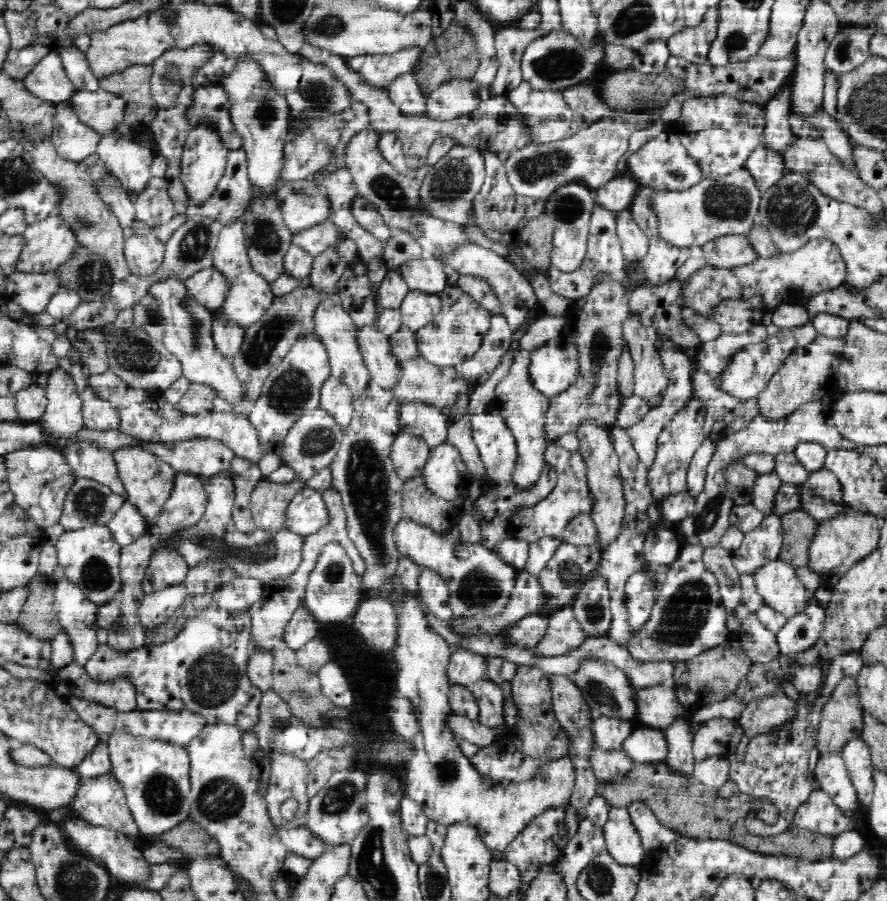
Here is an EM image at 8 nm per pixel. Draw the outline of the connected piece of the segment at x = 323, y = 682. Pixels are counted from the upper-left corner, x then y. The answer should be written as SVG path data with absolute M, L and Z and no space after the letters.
M325 664L316 675L321 686L321 693L330 701L333 708L350 712L354 706L354 694L350 689L352 684L348 683L340 666Z

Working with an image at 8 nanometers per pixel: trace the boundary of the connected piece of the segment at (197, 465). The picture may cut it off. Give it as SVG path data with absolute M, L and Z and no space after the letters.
M197 439L172 449L167 447L146 447L149 452L168 461L174 471L187 470L203 479L228 470L235 452L224 442L216 439Z

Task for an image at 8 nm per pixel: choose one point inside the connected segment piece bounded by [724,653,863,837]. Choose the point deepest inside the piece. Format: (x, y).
(772, 768)

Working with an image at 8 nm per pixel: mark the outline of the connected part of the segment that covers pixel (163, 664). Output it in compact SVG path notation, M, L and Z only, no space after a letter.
M211 605L204 610L197 611L193 615L189 615L184 621L183 629L177 634L177 637L170 642L162 644L148 644L144 646L142 650L138 652L132 652L132 654L118 654L114 652L108 645L102 643L96 654L84 663L83 671L85 675L95 684L107 685L114 684L114 682L124 682L124 684L130 684L133 690L135 701L140 706L140 711L145 710L174 710L174 711L192 711L193 713L200 714L208 720L222 720L226 724L236 725L243 731L248 731L254 726L258 714L258 705L260 704L263 692L254 688L246 678L245 675L245 662L249 653L249 647L251 642L251 628L252 628L252 613L250 609L240 609L238 611L232 608L216 607Z

